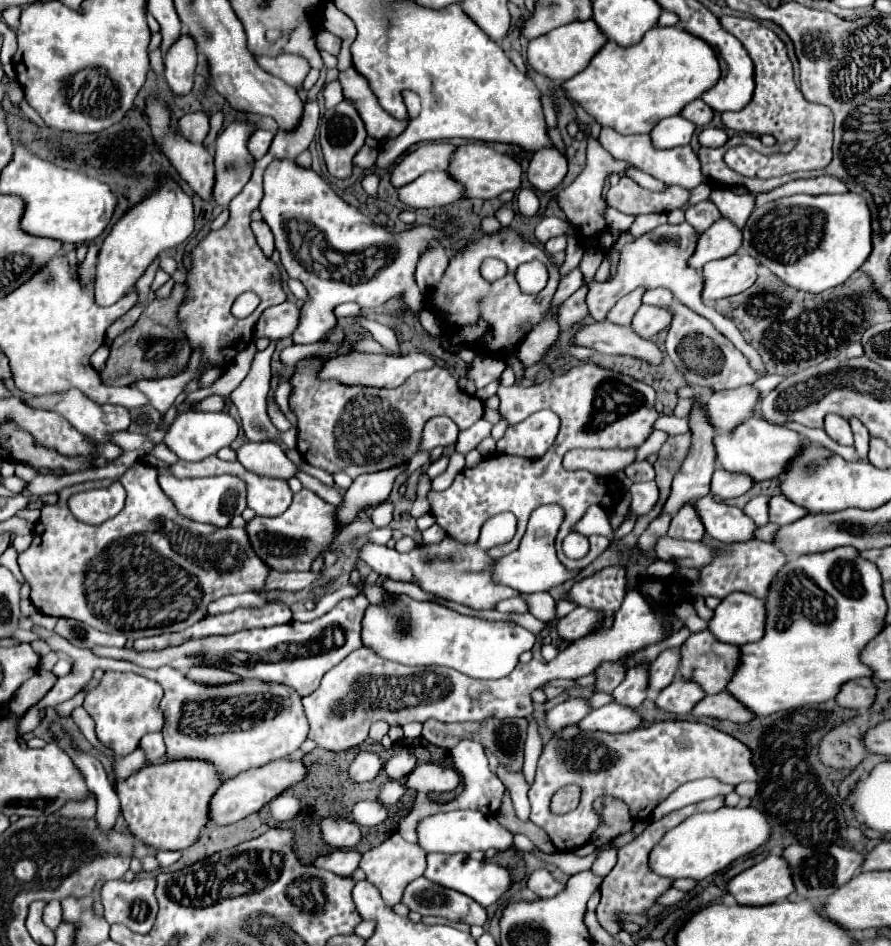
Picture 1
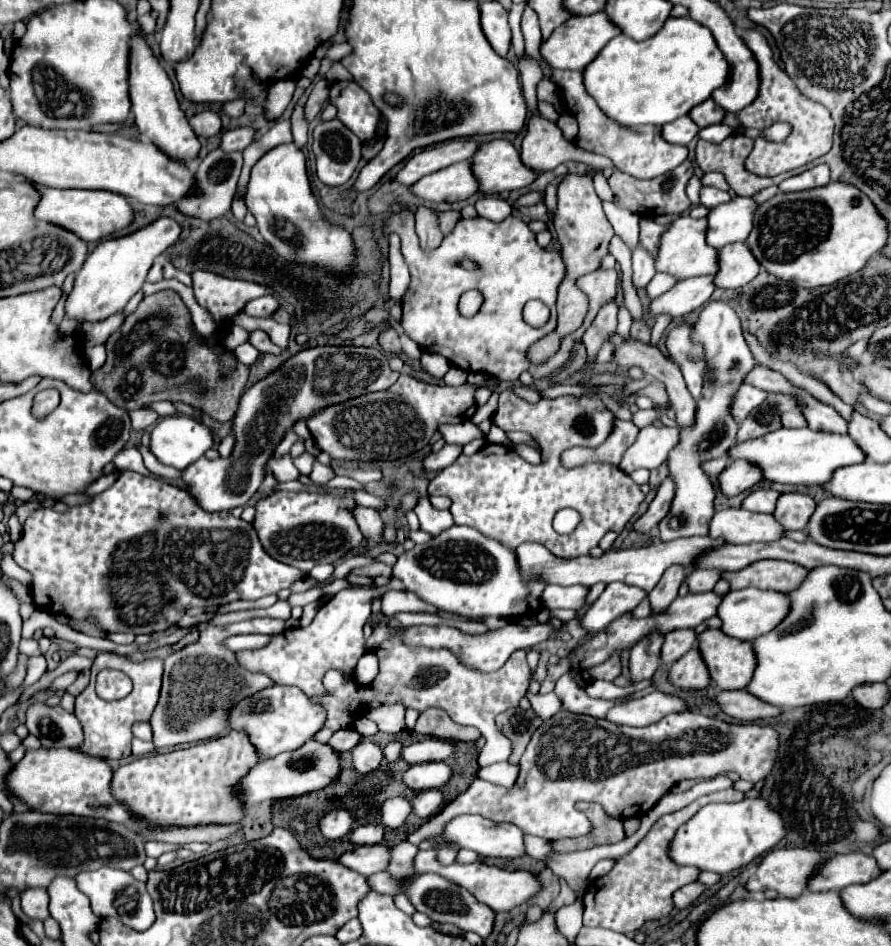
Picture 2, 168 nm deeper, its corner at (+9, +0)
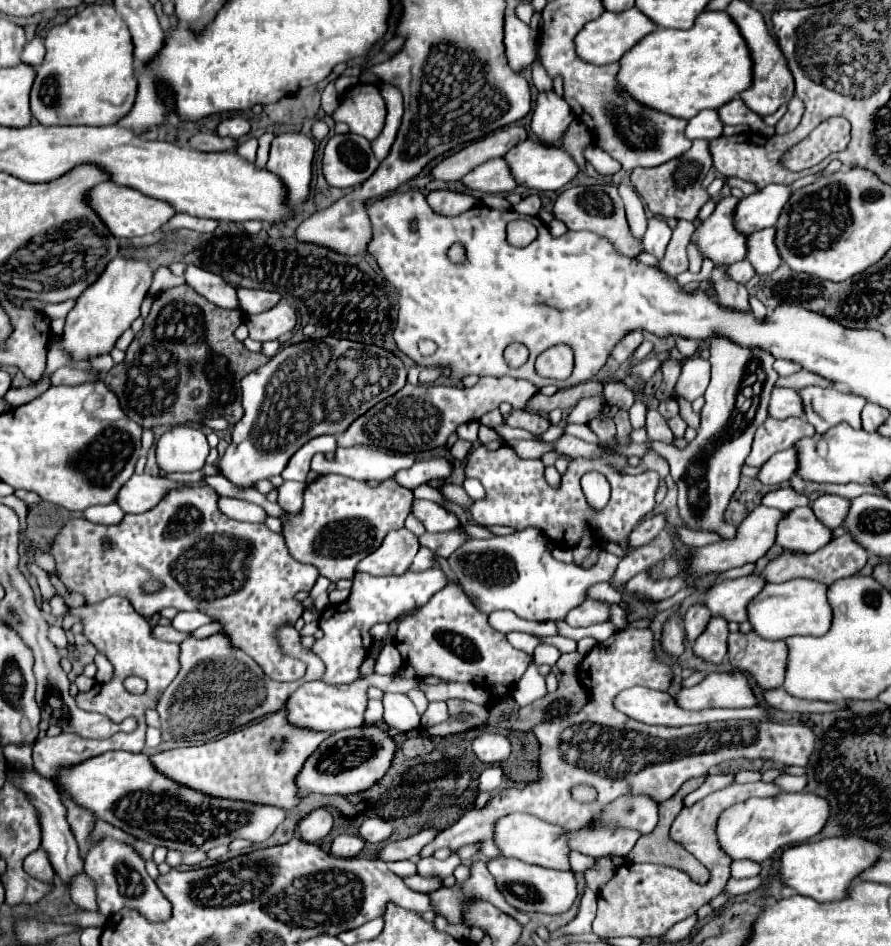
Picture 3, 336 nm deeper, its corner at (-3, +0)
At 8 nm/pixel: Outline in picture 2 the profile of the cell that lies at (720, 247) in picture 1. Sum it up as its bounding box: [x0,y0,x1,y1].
[708,196,758,250]

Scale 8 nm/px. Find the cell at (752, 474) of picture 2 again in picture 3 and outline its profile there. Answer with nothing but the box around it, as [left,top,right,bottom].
[756,448,796,484]

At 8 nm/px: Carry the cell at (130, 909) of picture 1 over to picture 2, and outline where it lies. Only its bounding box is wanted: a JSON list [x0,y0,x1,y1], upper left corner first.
[76,866,156,930]

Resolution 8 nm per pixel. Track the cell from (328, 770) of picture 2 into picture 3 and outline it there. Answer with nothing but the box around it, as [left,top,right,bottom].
[296,726,396,794]

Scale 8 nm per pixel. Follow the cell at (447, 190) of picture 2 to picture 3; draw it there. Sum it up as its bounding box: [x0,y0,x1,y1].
[460,158,516,194]

